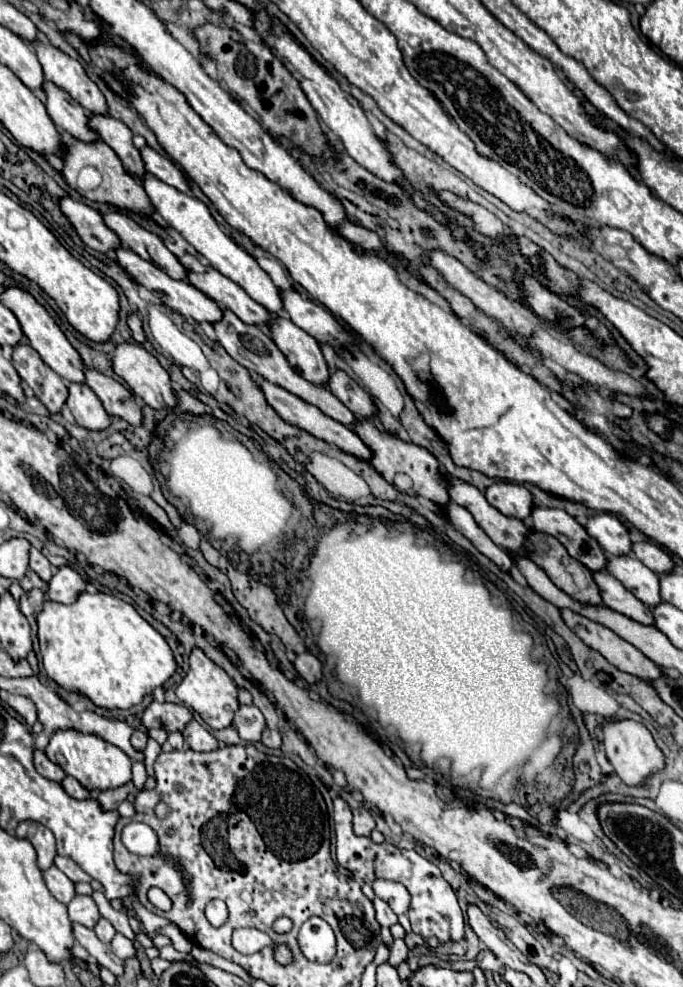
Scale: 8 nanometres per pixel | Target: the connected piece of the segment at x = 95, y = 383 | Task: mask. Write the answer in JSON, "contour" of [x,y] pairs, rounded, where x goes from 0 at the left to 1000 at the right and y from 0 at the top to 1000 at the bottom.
{"contour":[[[133,374],[124,376],[124,382],[127,382],[124,388],[139,396],[139,400],[148,404],[154,416],[163,422],[183,425],[195,433],[204,433],[209,429],[204,404],[186,392],[180,392],[168,384],[163,384],[145,376],[133,376]]]}

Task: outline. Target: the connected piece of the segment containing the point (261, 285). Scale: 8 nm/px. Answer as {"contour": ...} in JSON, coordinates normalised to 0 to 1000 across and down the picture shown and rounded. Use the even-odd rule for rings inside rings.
{"contour":[[[221,175],[201,179],[201,183],[212,191],[224,212],[239,220],[239,224],[250,232],[256,232],[291,258],[297,258],[312,273],[318,273],[321,277],[327,277],[329,281],[335,281],[338,285],[353,289],[365,297],[365,301],[370,301],[376,307],[382,307],[391,315],[406,317],[406,315],[414,313],[411,299],[408,299],[408,293],[403,291],[403,287],[394,283],[394,279],[376,268],[376,264],[353,248],[347,248],[338,240],[332,240],[324,234],[324,230],[315,226],[315,222],[309,220],[309,216],[306,216],[306,212],[297,204],[291,204],[291,202],[274,198],[274,196],[265,196],[262,191],[239,185],[236,181],[230,181]]]}

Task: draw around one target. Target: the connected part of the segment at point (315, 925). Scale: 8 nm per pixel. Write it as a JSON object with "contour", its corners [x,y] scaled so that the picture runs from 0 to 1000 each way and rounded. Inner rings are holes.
{"contour":[[[467,929],[449,931],[435,949],[441,964],[449,972],[464,976],[479,976],[490,968],[490,947],[488,941]]]}

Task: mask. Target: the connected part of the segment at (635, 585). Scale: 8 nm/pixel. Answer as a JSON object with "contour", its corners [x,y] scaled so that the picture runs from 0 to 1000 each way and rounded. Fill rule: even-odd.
{"contour":[[[889,562],[889,581],[906,587],[936,609],[956,615],[968,609],[965,585],[927,562]]]}

